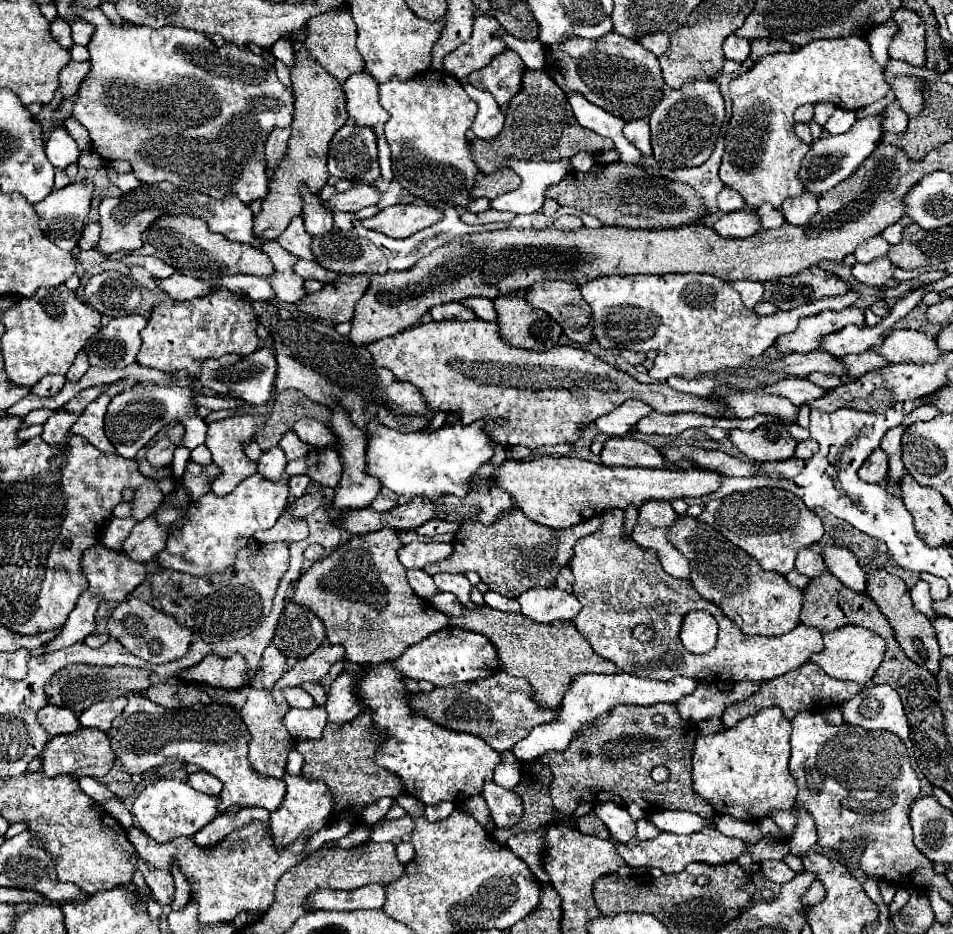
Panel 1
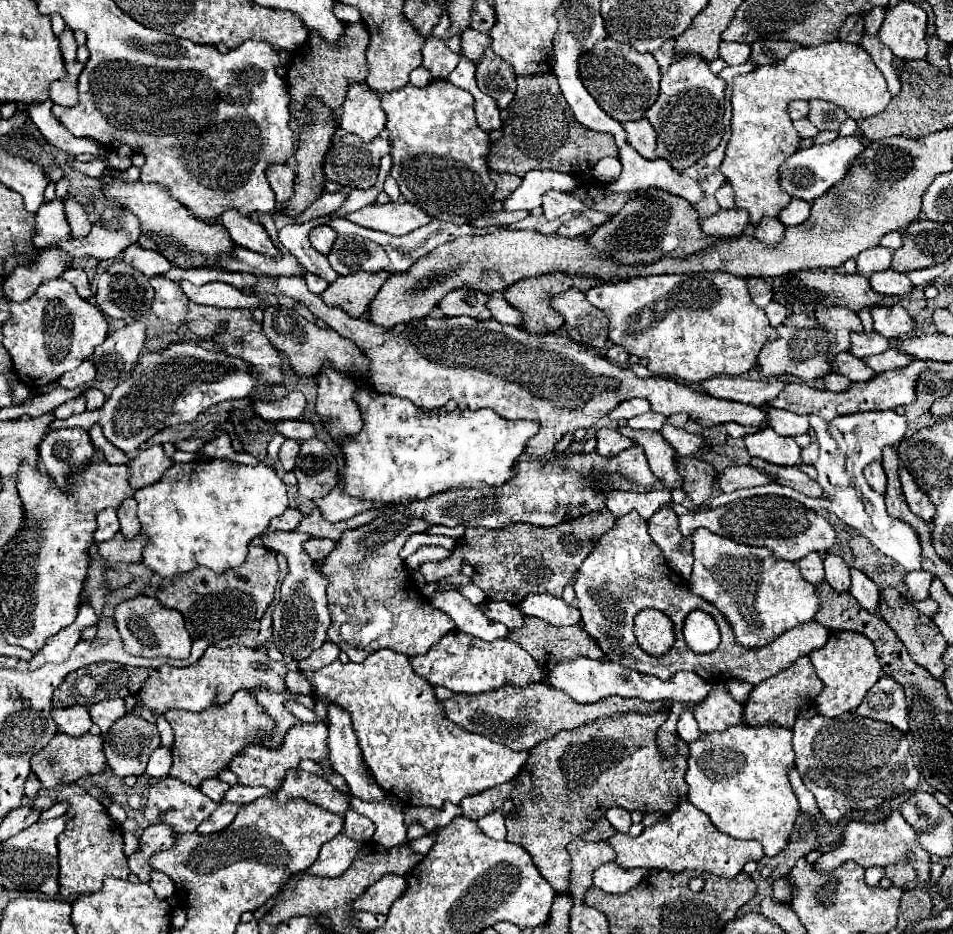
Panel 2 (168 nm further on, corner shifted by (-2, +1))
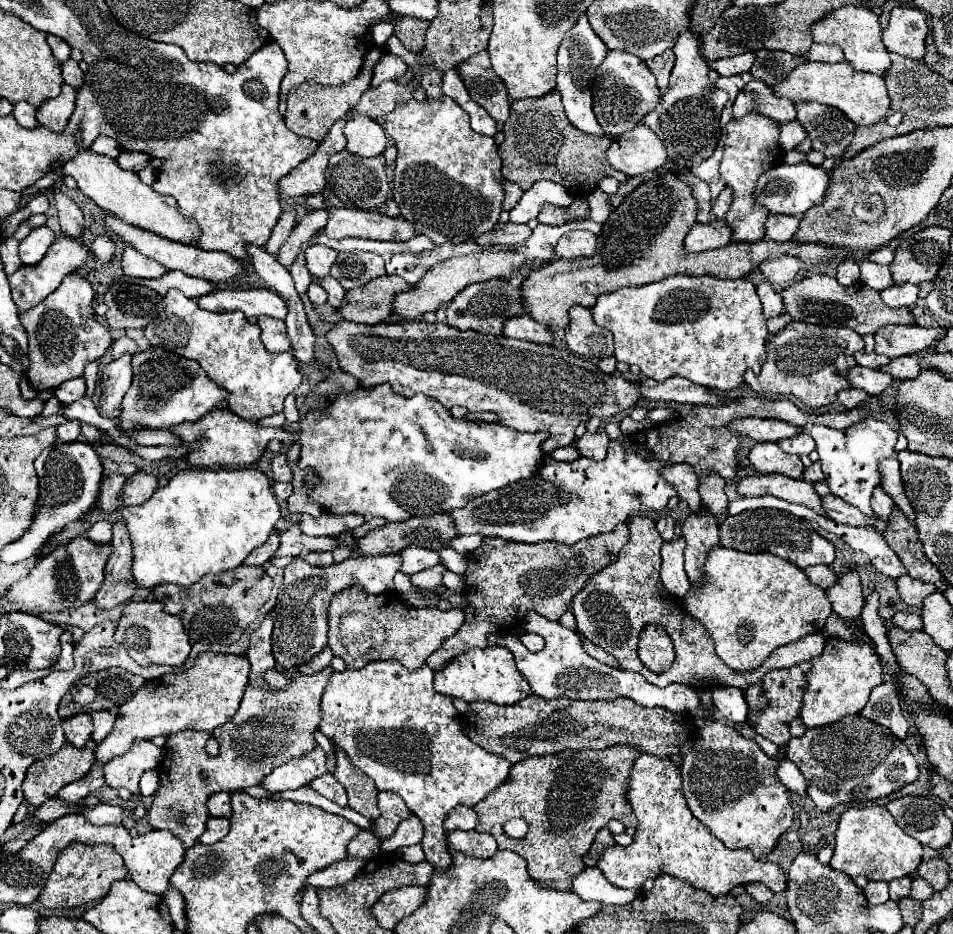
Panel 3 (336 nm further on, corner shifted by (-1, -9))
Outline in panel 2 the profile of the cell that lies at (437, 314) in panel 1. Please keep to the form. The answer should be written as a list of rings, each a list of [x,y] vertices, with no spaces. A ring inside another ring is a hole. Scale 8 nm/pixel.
[[[461,287],[457,291],[447,293],[447,297],[443,297],[439,307],[449,317],[469,315],[473,319],[491,319],[491,313],[487,309],[489,299],[491,299],[491,295],[487,295],[487,293]]]

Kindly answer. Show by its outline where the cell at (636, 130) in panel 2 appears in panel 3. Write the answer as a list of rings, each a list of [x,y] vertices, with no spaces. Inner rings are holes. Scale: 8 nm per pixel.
[[[640,123],[634,129],[614,137],[608,149],[608,161],[626,177],[634,177],[658,171],[666,163],[666,151],[660,137]]]

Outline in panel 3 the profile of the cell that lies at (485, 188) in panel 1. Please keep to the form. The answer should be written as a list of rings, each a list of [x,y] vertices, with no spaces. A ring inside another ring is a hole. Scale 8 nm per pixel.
[[[504,181],[504,203],[502,203],[502,209],[510,211],[510,209],[518,203],[518,199],[522,197],[522,193],[524,193],[524,191],[522,191],[516,183]]]

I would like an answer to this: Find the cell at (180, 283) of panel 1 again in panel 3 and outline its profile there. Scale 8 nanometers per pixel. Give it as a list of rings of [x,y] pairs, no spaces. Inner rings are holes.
[[[248,289],[248,291],[212,291],[196,299],[196,305],[206,311],[226,313],[226,311],[242,311],[246,317],[276,317],[284,319],[288,307],[280,295],[270,289]]]

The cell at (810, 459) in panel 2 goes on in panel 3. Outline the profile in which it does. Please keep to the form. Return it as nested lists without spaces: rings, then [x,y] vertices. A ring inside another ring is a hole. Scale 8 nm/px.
[[[816,461],[816,463],[812,463],[812,465],[804,471],[802,479],[804,479],[804,481],[808,481],[808,483],[824,481],[824,473],[822,473],[822,469],[820,469],[820,463],[818,463],[818,461]]]

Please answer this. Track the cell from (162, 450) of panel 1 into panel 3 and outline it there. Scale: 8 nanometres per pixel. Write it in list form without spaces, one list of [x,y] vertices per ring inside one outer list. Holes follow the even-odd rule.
[[[136,471],[126,479],[124,491],[122,491],[122,501],[124,505],[142,505],[152,497],[152,493],[158,487],[158,479],[152,473]]]

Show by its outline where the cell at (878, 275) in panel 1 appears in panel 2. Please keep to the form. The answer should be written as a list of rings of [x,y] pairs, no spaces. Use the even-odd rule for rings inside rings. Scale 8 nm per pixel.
[[[893,269],[879,271],[871,275],[871,287],[883,295],[907,295],[913,291],[913,283],[905,273],[897,273]]]

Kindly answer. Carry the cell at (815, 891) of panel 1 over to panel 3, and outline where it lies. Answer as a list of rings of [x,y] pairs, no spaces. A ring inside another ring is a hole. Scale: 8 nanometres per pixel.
[[[748,883],[746,891],[758,901],[758,903],[766,903],[774,897],[774,891],[770,891],[770,887],[764,887],[764,883]]]

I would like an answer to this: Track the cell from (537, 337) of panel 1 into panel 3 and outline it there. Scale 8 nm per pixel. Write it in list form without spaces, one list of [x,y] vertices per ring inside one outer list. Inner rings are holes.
[[[676,171],[662,179],[644,183],[632,191],[608,217],[598,235],[596,255],[584,259],[556,259],[528,275],[522,283],[522,299],[528,315],[548,329],[564,329],[568,325],[568,309],[572,305],[592,307],[596,297],[612,293],[620,287],[640,287],[652,281],[662,281],[672,275],[712,275],[718,279],[740,279],[754,271],[766,257],[788,253],[806,265],[826,263],[842,253],[842,249],[826,245],[798,245],[796,241],[776,243],[760,239],[756,243],[732,241],[722,249],[706,253],[684,251],[684,237],[696,223],[696,201],[690,187],[676,177]]]

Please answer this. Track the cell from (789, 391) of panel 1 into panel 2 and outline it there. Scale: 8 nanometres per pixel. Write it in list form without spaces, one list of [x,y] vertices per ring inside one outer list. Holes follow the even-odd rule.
[[[713,377],[713,379],[701,381],[699,387],[703,393],[717,397],[717,399],[731,399],[731,401],[763,407],[767,401],[773,401],[773,397],[777,397],[781,393],[785,383],[781,383],[777,379],[751,381],[751,379],[743,379],[743,377],[731,377],[731,379]]]

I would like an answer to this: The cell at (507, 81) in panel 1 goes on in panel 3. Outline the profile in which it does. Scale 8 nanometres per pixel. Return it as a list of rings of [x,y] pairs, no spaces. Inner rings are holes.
[[[480,51],[478,55],[472,55],[464,63],[460,63],[460,75],[468,87],[470,97],[480,107],[484,107],[490,117],[494,117],[498,123],[504,123],[510,113],[508,89],[492,71],[488,51]]]

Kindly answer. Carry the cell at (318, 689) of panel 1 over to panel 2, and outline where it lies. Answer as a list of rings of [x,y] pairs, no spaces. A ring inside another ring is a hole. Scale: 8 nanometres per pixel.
[[[287,669],[285,685],[287,685],[287,689],[291,689],[291,693],[311,695],[311,685],[309,685],[309,681],[307,681],[299,671],[295,671],[295,669]]]

